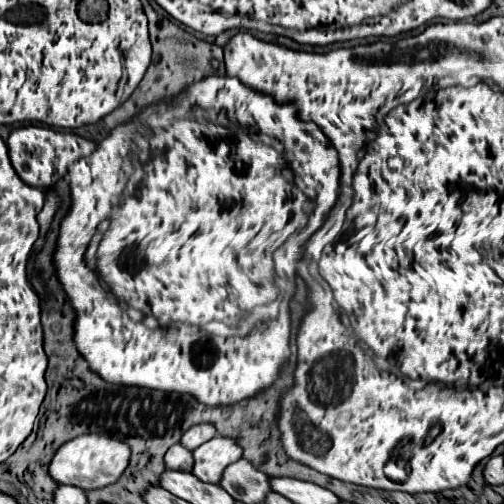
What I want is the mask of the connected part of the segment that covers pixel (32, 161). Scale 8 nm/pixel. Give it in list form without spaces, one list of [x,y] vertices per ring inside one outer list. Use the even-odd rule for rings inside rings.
[[[35,125],[15,129],[9,135],[7,145],[9,145],[11,163],[13,163],[13,169],[17,171],[17,175],[27,185],[39,187],[39,189],[51,187],[53,183],[57,183],[65,175],[67,167],[71,163],[75,163],[75,159],[87,157],[97,147],[97,143],[85,141],[83,137],[77,137],[71,133],[59,133],[59,131],[53,131],[47,127],[35,127]]]

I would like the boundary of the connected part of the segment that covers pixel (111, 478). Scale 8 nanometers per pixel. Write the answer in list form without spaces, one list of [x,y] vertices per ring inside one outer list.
[[[91,433],[61,445],[55,451],[47,471],[57,485],[73,485],[83,491],[93,491],[115,483],[125,471],[127,463],[129,463],[129,447],[125,443],[115,443],[113,437]]]

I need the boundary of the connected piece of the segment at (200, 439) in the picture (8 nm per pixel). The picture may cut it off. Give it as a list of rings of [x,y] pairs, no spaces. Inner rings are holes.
[[[201,423],[201,425],[195,425],[195,427],[191,427],[189,431],[185,431],[179,443],[181,443],[183,447],[187,447],[189,451],[193,451],[193,449],[197,449],[201,443],[205,443],[205,441],[209,441],[209,439],[213,439],[213,437],[215,437],[215,427],[211,427],[209,423]]]

